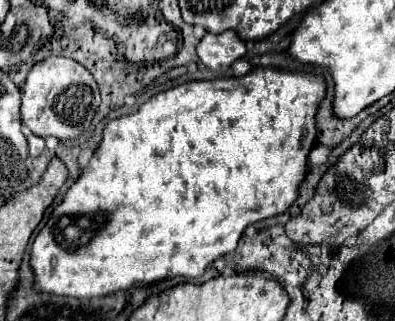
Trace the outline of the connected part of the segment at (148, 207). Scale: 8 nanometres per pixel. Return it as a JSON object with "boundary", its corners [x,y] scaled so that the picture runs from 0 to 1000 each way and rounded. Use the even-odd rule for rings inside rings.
{"boundary":[[[676,212],[676,218],[635,218],[610,243],[539,243],[539,249],[468,255],[458,268],[392,293],[352,336],[352,349],[276,374],[261,405],[261,436],[225,505],[225,523],[205,536],[200,561],[170,592],[159,629],[129,660],[124,685],[99,717],[78,766],[73,822],[89,860],[84,897],[94,910],[144,916],[144,922],[246,928],[296,903],[322,903],[342,885],[387,885],[438,860],[504,866],[539,810],[595,779],[615,717],[630,698],[686,679],[696,667],[716,667],[742,636],[747,611],[757,604],[757,573],[777,548],[777,486],[797,455],[797,430],[803,430],[797,349],[818,299],[823,299],[823,255],[813,237],[787,237],[767,224],[706,224]]]}

